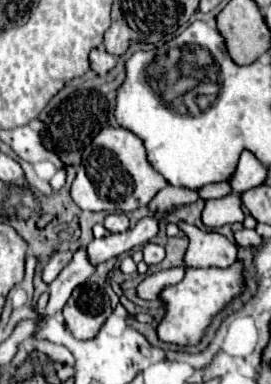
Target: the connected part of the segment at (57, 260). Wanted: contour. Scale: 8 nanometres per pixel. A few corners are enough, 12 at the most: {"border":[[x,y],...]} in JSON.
{"border":[[55,252],[43,268],[43,282],[51,284],[71,254]]}

